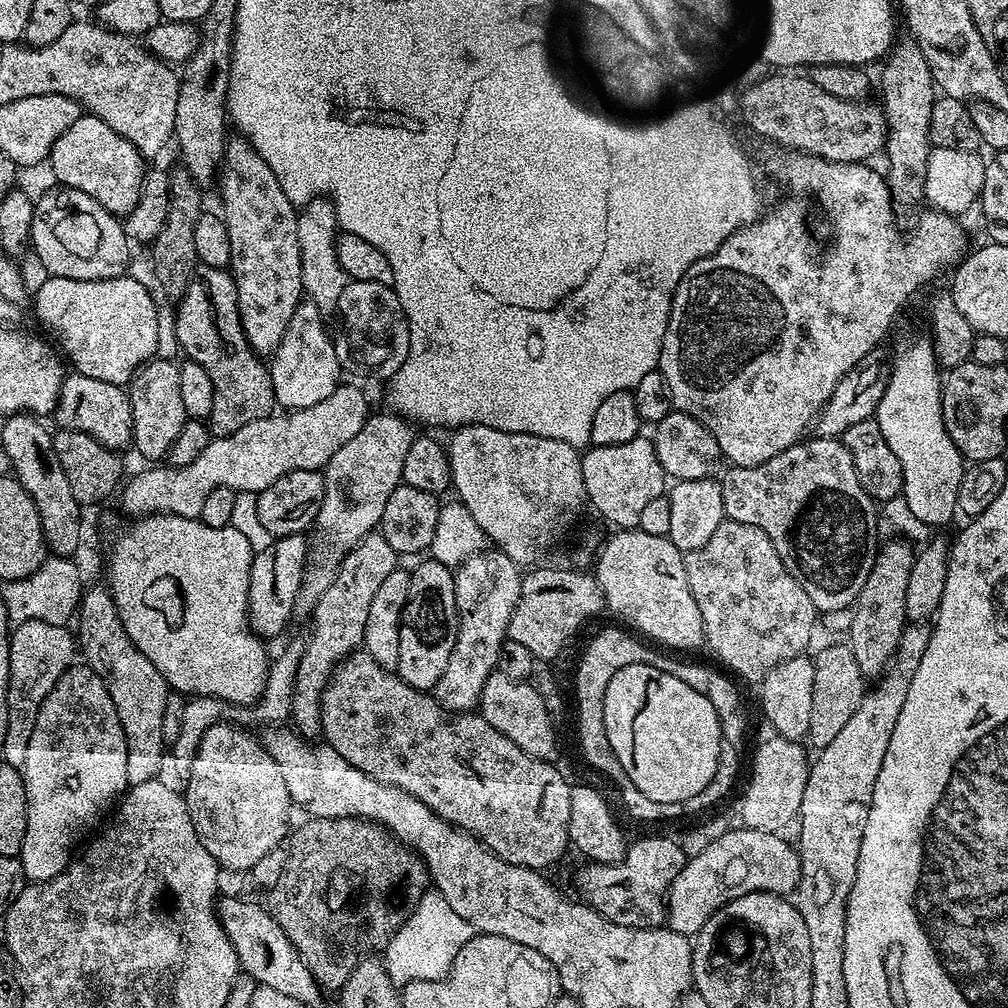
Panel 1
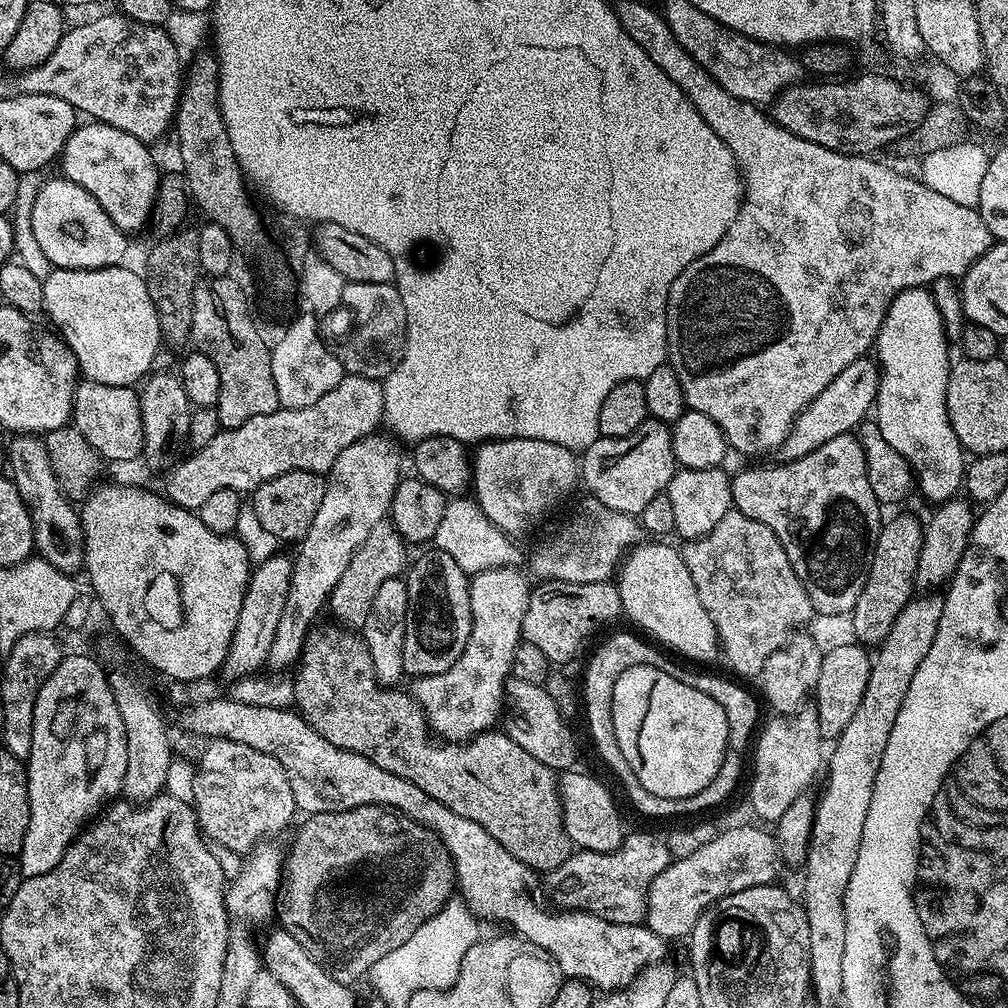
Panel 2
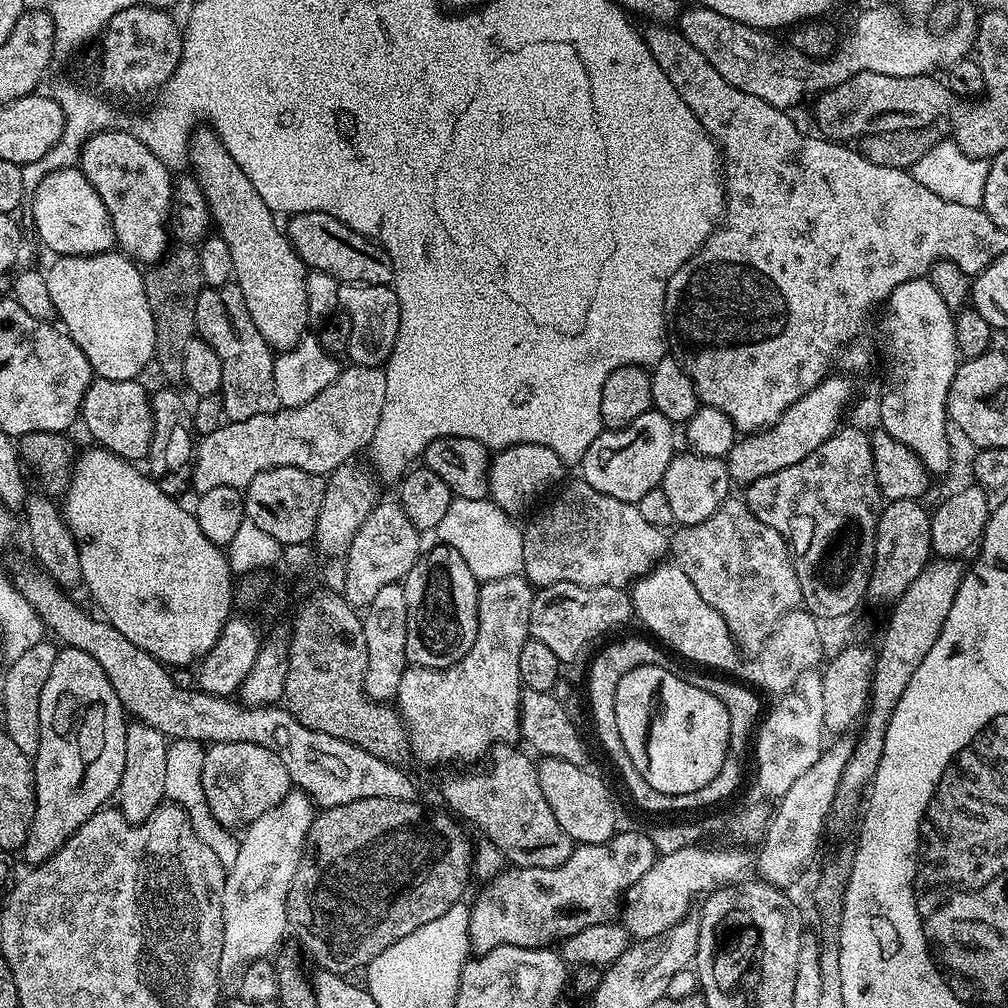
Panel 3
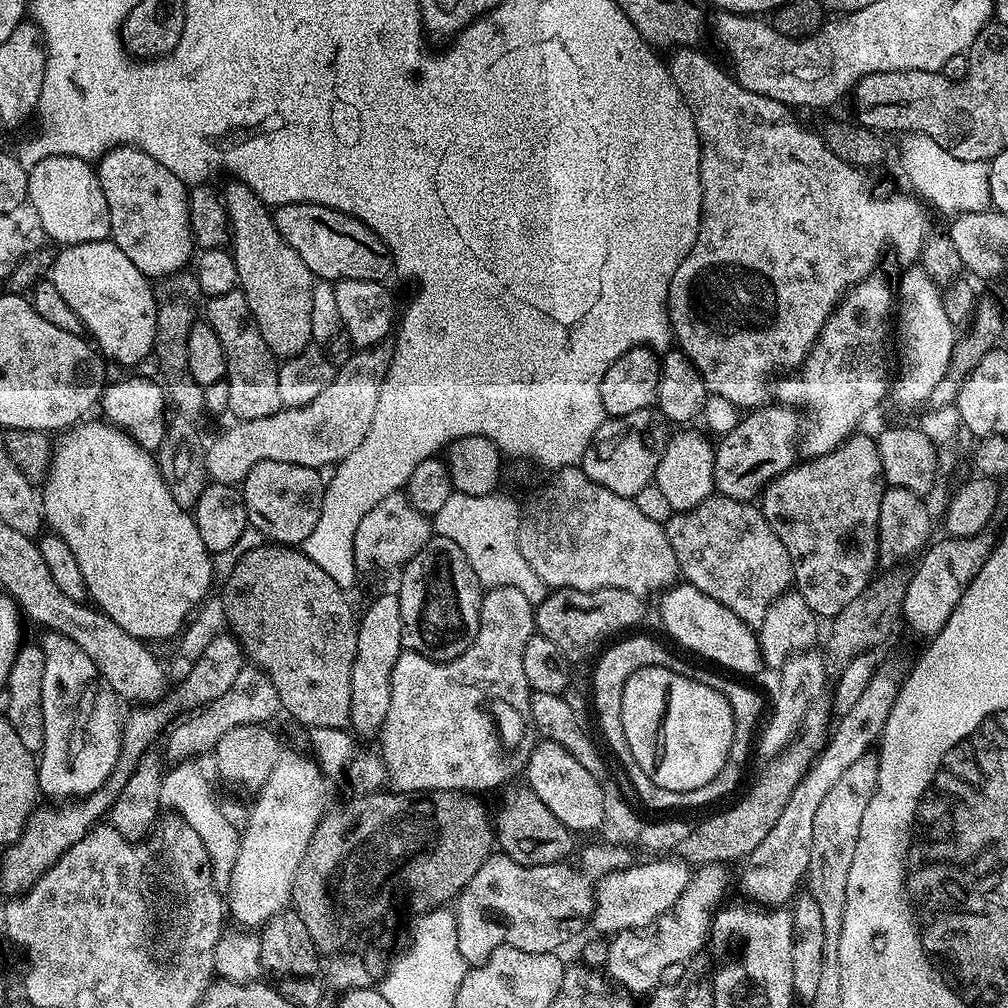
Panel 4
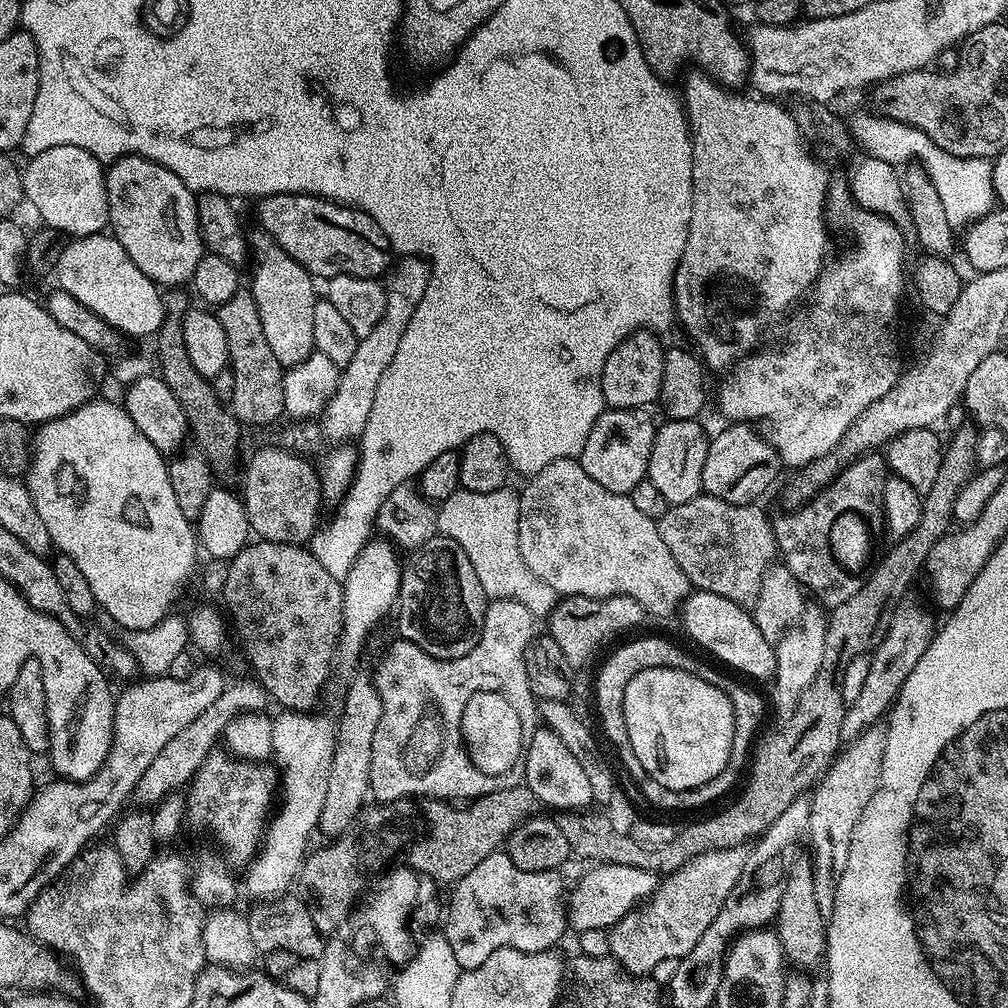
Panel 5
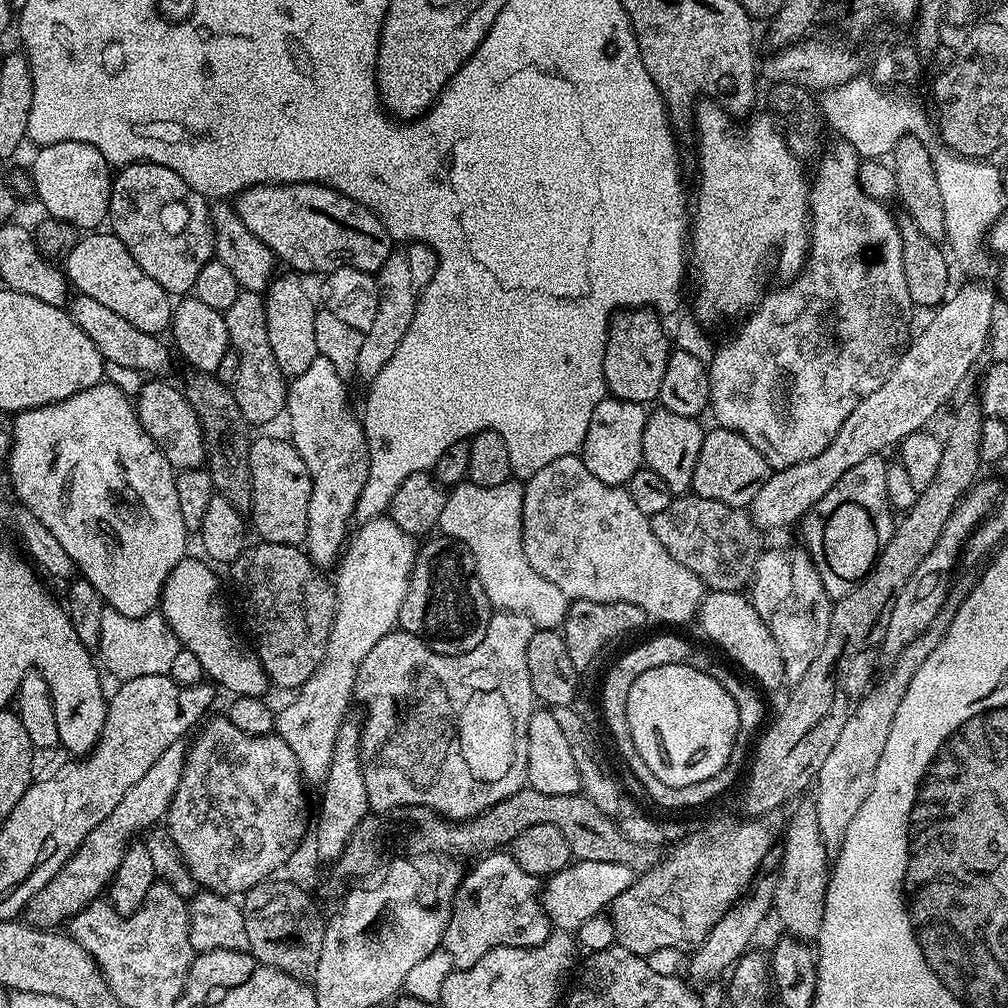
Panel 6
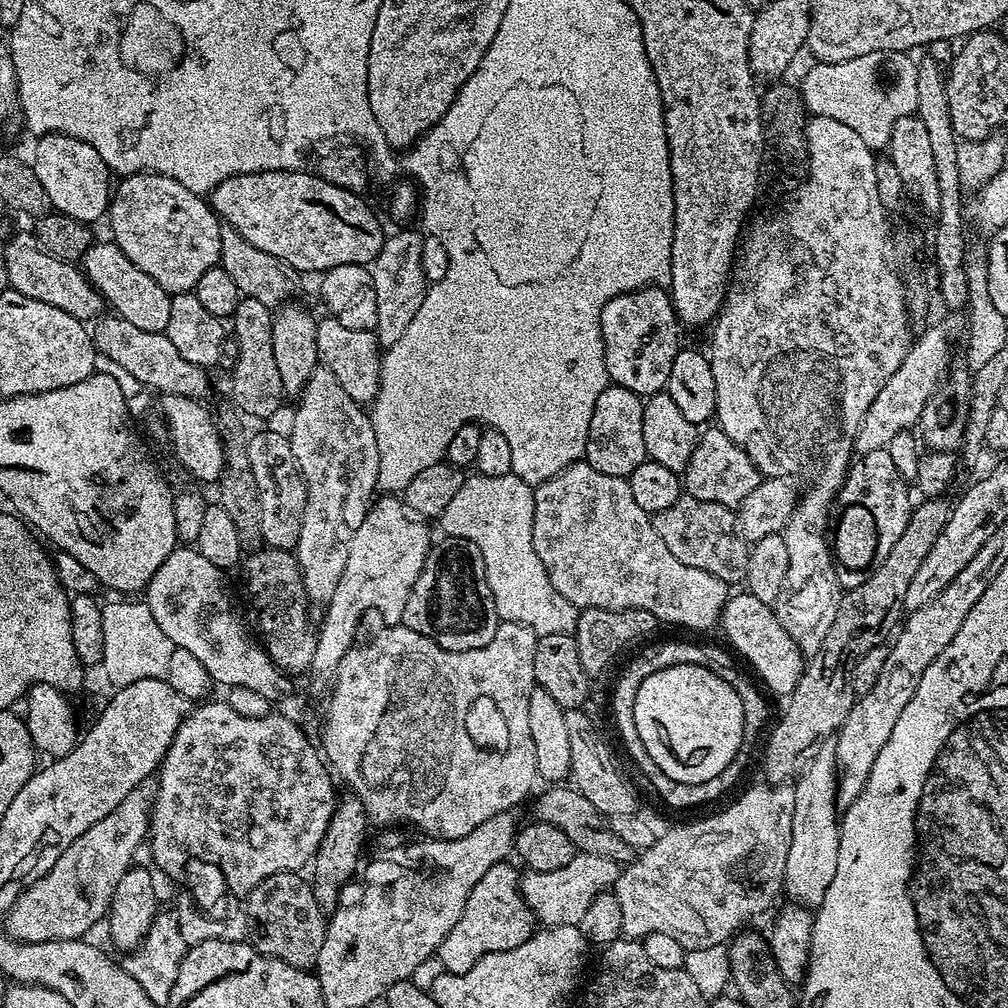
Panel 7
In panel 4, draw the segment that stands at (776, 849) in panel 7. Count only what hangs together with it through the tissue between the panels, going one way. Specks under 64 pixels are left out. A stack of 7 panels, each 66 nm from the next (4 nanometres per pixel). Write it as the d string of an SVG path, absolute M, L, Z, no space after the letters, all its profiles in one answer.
M717 863L697 867L678 902L674 902L674 906L656 920L651 929L652 936L636 932L615 933L608 946L607 979L613 985L621 984L626 991L643 997L661 987L660 975L666 966L687 965L693 958L699 957L703 948L705 951L712 931L712 917L721 907L720 899L728 888L728 871L725 865Z

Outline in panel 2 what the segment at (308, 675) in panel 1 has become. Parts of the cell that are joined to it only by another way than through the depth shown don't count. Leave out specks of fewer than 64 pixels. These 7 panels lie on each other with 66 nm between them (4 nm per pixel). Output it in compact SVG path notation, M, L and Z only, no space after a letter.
M385 522L376 524L366 534L366 542L350 558L350 566L346 566L346 574L334 586L330 597L330 612L345 629L359 629L366 622L366 614L370 614L370 602L374 602L374 594L390 578L400 576L405 571L409 563L409 549L406 547L404 539L398 534L398 530L392 523Z

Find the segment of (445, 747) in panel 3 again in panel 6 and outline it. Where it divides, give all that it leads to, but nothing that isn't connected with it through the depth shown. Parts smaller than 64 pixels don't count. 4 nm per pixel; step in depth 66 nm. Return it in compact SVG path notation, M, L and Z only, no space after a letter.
M493 611L490 622L486 626L486 638L474 646L474 650L463 652L457 656L438 654L428 647L423 640L414 634L403 630L393 630L385 634L362 658L356 675L354 696L357 701L364 703L364 720L360 733L360 765L366 782L366 798L369 809L376 814L387 814L398 808L413 808L422 806L443 816L445 820L463 822L481 816L490 806L518 794L528 782L528 759L526 758L526 742L528 741L528 723L534 711L534 697L530 686L530 670L526 666L526 646L530 646L530 638L534 625L529 616L513 612Z

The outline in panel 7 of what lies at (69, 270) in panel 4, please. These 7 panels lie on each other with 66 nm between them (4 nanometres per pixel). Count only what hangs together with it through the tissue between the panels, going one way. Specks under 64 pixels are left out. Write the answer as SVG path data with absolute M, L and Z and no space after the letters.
M96 242L86 250L82 259L84 275L98 289L105 305L115 315L142 330L167 333L172 296L166 290L162 290L162 286L158 286L158 282L154 282L150 274L138 270L138 266L134 266L134 262L130 262L130 258L122 254L119 246L114 242L107 243Z

